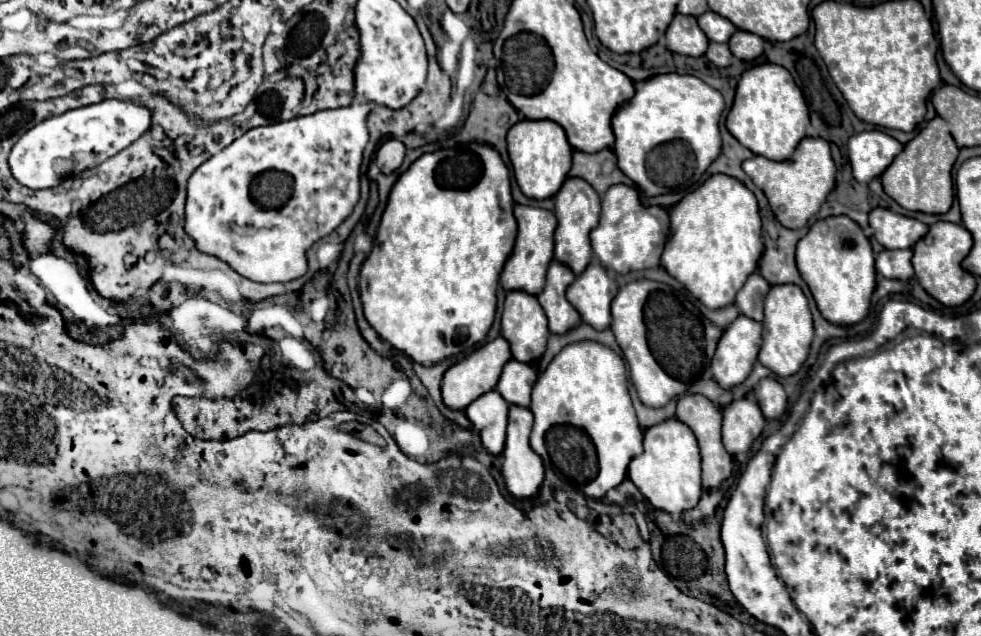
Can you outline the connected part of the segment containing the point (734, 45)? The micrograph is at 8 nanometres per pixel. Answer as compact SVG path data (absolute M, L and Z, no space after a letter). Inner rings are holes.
M738 30L738 32L730 38L728 46L730 46L730 50L732 50L732 54L734 54L736 58L740 58L740 60L754 60L754 58L758 58L758 56L762 54L762 50L764 50L764 40L762 40L760 36L750 34L750 32Z

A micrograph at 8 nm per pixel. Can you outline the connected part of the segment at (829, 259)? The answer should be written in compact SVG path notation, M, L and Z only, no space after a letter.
M848 216L818 220L796 246L796 266L808 284L820 314L838 326L852 326L870 312L870 298L876 288L874 252L862 228Z

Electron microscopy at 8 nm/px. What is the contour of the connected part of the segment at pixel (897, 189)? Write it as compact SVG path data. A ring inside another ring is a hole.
M936 116L926 124L920 134L910 140L904 150L894 158L894 164L886 168L886 172L880 176L884 192L894 198L902 208L912 212L924 212L924 214L944 214L950 210L954 200L954 186L952 186L952 166L958 156L958 146L954 144L948 124Z

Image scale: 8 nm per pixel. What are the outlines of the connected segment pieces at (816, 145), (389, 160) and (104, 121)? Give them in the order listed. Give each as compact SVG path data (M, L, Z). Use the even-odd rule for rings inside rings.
M804 138L790 160L774 162L764 156L754 156L742 164L752 182L766 194L768 204L776 220L790 230L802 228L824 204L826 196L836 184L836 166L830 154L830 146L822 138Z
M390 138L386 140L378 152L376 152L376 166L384 172L384 174L392 174L404 160L404 154L406 154L406 146L396 140L396 138Z
M102 100L98 104L68 110L60 116L52 116L30 128L20 136L8 156L12 176L32 188L58 186L66 176L78 176L80 172L98 166L106 158L118 154L130 146L136 136L142 136L150 128L150 110L124 100Z

